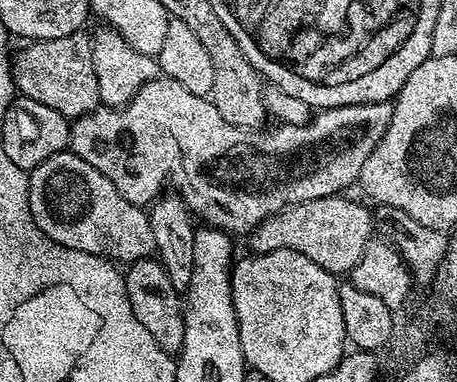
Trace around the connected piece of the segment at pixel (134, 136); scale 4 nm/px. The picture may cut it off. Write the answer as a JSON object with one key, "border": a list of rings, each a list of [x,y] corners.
{"border":[[[158,77],[147,85],[143,85],[143,89],[139,89],[137,96],[130,103],[126,103],[125,106],[107,107],[101,105],[98,106],[97,110],[92,111],[91,114],[72,120],[69,129],[69,147],[79,157],[83,157],[83,161],[87,161],[87,165],[95,165],[95,169],[99,169],[99,173],[103,173],[103,177],[107,177],[107,181],[111,181],[111,185],[115,185],[115,189],[119,189],[119,193],[123,193],[123,197],[127,197],[127,201],[131,201],[136,207],[148,208],[166,190],[165,182],[169,182],[173,186],[170,188],[185,200],[190,211],[202,224],[218,227],[221,231],[225,231],[234,237],[240,237],[240,235],[245,237],[248,236],[249,232],[255,230],[260,223],[267,221],[267,217],[271,217],[283,209],[294,207],[303,201],[315,201],[319,197],[348,192],[348,187],[352,183],[354,186],[361,178],[363,161],[367,161],[367,157],[371,157],[375,145],[379,145],[379,141],[383,141],[383,133],[387,133],[387,125],[391,125],[392,116],[392,102],[360,103],[359,105],[326,107],[318,110],[304,125],[287,125],[283,123],[273,125],[270,131],[236,127],[231,125],[231,121],[223,121],[223,113],[219,113],[219,109],[215,109],[212,98],[191,93],[191,89],[183,89],[183,85],[179,85],[179,81],[174,79]]]}

